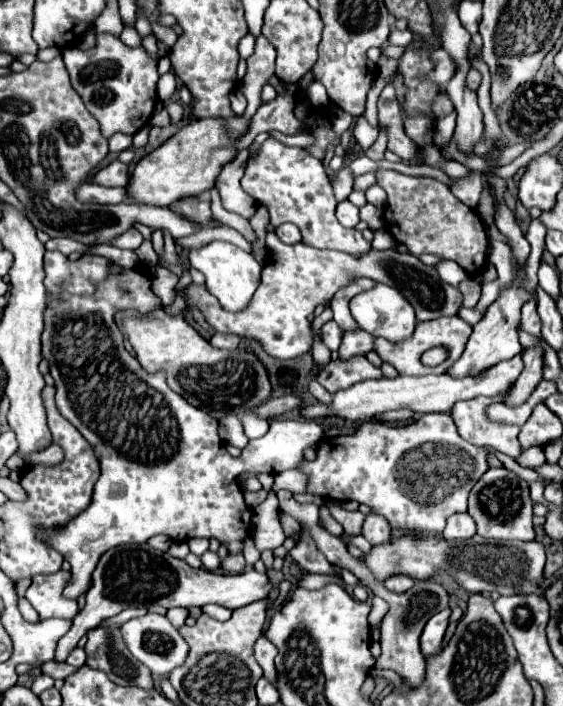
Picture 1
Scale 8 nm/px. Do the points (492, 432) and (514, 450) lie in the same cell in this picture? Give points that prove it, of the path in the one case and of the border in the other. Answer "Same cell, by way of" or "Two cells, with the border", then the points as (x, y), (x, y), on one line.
Same cell, by way of (503, 442)

